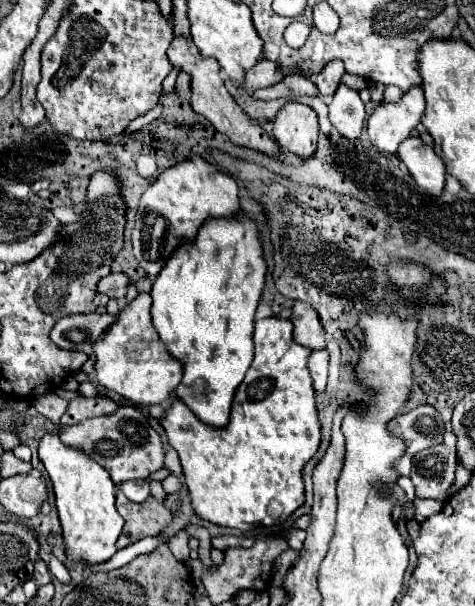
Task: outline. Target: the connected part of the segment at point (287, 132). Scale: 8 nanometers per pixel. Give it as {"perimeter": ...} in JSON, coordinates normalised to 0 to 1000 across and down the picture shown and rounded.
{"perimeter":[[[606,168],[577,195],[573,224],[611,254],[657,257],[669,234],[669,191],[653,175]]]}

